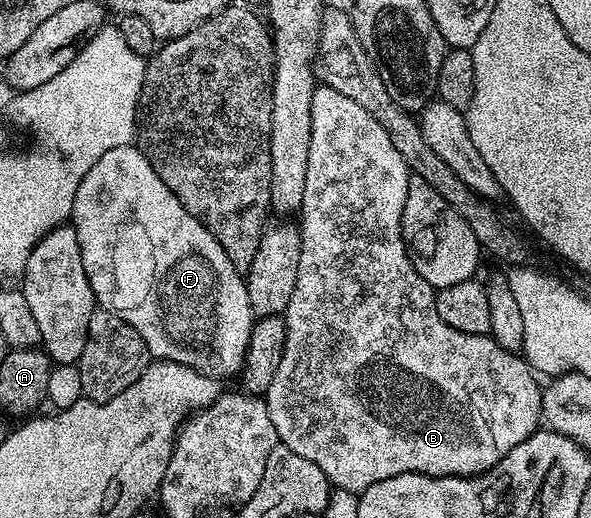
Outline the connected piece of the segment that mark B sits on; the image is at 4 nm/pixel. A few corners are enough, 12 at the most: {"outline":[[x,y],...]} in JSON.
{"outline":[[312,92],[264,401],[331,487],[470,478],[542,422],[440,320],[388,132]]}

